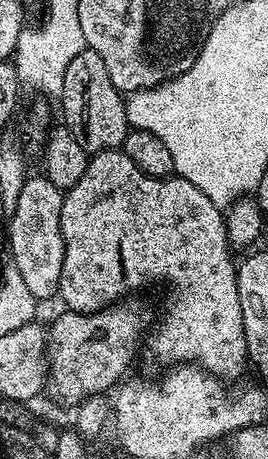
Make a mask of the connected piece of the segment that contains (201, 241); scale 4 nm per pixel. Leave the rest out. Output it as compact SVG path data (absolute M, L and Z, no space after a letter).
M122 148L106 149L94 154L88 160L85 167L85 175L73 183L71 189L66 190L61 203L61 235L65 239L65 263L61 263L61 283L59 284L58 300L63 300L68 310L73 313L95 313L99 309L105 309L108 305L114 305L116 301L126 298L134 289L139 289L142 285L159 285L164 281L168 285L167 289L167 310L163 313L163 318L159 322L154 322L145 345L151 348L151 353L166 367L174 366L176 363L191 363L196 361L199 368L211 373L220 379L227 377L239 377L246 369L249 369L249 358L247 356L247 344L245 343L245 331L243 330L243 320L241 319L241 295L237 291L239 274L237 272L237 261L231 258L233 254L232 246L227 239L227 223L225 213L220 206L213 203L193 183L186 181L184 177L172 175L169 177L150 177L145 175L125 155Z

